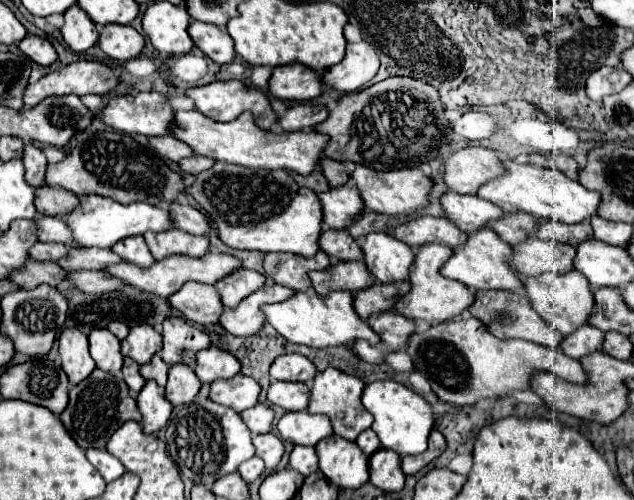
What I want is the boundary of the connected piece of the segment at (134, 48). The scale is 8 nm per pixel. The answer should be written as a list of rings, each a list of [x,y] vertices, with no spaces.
[[[106,25],[100,31],[98,45],[108,57],[116,61],[130,61],[142,53],[144,37],[130,25]]]

